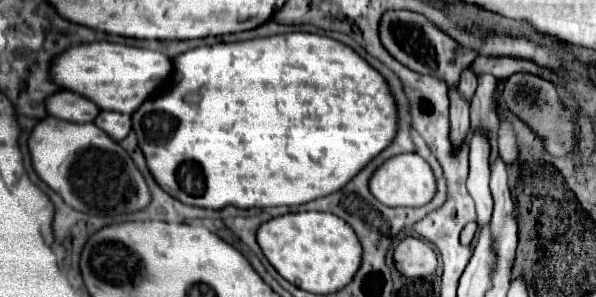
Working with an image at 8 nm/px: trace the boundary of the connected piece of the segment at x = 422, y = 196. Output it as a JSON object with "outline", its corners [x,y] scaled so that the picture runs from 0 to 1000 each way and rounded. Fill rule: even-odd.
{"outline":[[[680,515],[680,522],[656,529],[649,549],[643,549],[629,576],[629,589],[619,609],[619,630],[622,630],[622,650],[643,690],[653,690],[653,697],[710,697],[733,650],[733,609],[730,609],[727,576],[720,549],[700,515]]]}

